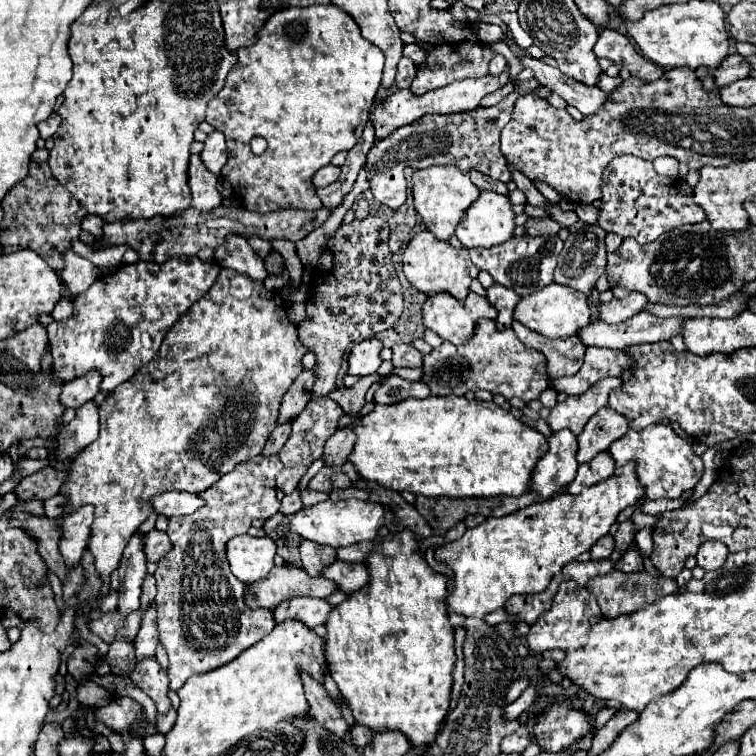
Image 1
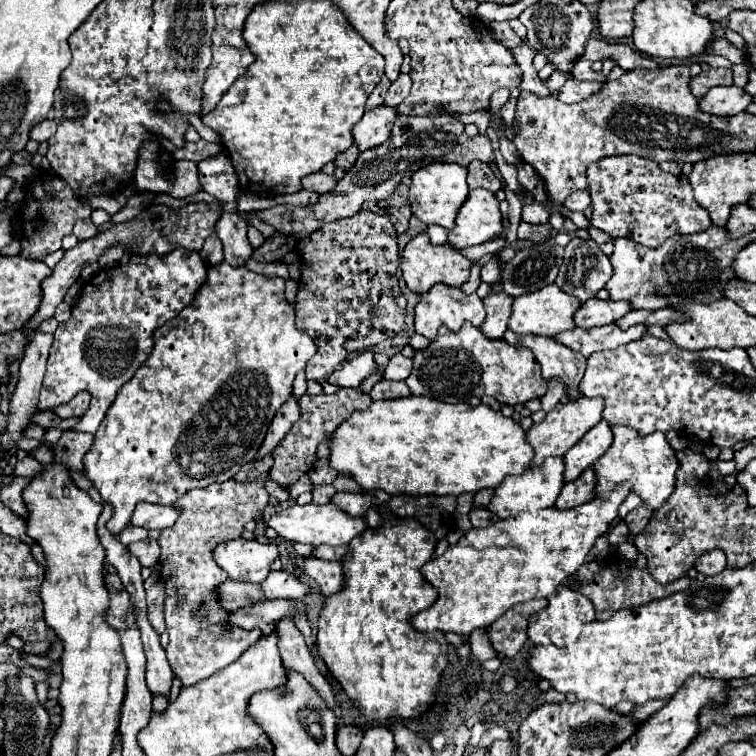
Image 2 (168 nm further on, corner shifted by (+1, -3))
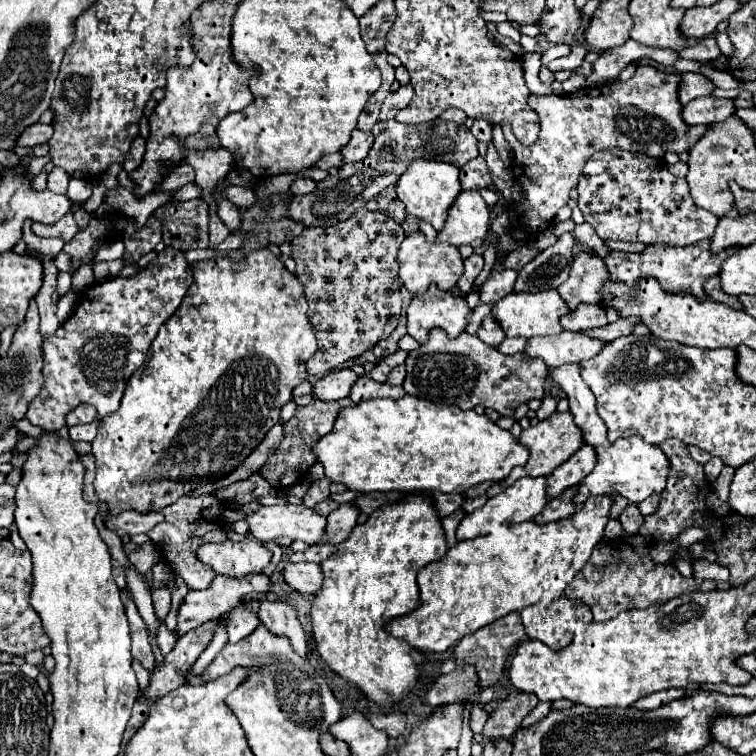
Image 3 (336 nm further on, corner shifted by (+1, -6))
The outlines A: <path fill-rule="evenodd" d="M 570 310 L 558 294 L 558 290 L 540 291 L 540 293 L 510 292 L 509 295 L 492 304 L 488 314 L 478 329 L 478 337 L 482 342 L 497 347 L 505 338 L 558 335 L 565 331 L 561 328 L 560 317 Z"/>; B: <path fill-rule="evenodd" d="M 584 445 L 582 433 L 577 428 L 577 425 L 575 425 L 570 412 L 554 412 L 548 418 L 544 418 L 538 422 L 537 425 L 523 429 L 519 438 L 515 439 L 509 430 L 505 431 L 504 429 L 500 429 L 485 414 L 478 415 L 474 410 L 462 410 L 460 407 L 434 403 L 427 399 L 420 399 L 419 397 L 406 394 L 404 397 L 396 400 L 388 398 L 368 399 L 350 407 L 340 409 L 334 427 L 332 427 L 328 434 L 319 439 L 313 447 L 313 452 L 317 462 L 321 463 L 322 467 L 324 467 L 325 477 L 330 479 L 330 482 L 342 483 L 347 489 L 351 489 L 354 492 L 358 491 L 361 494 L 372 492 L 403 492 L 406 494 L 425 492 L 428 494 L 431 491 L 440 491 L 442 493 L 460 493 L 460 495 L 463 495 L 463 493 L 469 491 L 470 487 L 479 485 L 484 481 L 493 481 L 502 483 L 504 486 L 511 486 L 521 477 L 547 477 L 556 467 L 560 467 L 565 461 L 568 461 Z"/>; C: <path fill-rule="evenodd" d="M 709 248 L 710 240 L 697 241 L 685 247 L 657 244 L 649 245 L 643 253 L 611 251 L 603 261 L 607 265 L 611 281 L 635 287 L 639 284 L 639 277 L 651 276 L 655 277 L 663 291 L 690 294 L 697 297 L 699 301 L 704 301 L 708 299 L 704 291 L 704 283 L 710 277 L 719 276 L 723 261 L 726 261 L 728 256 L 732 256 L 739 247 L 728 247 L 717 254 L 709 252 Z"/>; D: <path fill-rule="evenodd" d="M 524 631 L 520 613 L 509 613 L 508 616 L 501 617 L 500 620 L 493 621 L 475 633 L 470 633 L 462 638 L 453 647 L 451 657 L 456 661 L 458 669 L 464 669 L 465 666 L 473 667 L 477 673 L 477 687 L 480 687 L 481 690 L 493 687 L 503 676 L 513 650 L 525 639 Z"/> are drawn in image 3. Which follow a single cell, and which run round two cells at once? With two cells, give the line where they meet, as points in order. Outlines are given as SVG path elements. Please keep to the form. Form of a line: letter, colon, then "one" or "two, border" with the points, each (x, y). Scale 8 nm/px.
A: two, border (491, 314), (502, 329), (505, 337)
B: two, border (518, 438), (517, 440), (528, 452), (527, 461), (522, 465), (517, 465), (502, 482)
C: one
D: one

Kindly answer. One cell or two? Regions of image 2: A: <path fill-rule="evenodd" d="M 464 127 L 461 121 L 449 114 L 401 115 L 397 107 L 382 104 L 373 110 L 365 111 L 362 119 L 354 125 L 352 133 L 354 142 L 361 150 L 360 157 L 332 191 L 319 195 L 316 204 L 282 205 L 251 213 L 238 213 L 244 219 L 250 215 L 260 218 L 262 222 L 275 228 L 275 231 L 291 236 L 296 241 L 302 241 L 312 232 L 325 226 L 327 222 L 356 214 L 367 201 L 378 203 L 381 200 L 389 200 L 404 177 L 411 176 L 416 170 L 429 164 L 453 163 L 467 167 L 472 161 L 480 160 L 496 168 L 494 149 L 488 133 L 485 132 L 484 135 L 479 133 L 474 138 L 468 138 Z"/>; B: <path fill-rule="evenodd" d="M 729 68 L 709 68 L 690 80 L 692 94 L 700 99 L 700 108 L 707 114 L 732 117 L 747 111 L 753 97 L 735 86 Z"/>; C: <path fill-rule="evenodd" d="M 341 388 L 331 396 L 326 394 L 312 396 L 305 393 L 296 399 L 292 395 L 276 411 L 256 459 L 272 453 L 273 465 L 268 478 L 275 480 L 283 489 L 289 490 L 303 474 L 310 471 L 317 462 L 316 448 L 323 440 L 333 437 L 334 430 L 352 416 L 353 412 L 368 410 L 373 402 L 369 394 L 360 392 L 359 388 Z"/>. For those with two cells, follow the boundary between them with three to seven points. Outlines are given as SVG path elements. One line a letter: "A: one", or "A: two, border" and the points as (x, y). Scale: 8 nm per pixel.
A: two, border (401, 116), (393, 123), (389, 136), (385, 141), (361, 151)
B: two, border (733, 84), (716, 85), (701, 99)
C: two, border (299, 399), (299, 417), (273, 448), (272, 452)

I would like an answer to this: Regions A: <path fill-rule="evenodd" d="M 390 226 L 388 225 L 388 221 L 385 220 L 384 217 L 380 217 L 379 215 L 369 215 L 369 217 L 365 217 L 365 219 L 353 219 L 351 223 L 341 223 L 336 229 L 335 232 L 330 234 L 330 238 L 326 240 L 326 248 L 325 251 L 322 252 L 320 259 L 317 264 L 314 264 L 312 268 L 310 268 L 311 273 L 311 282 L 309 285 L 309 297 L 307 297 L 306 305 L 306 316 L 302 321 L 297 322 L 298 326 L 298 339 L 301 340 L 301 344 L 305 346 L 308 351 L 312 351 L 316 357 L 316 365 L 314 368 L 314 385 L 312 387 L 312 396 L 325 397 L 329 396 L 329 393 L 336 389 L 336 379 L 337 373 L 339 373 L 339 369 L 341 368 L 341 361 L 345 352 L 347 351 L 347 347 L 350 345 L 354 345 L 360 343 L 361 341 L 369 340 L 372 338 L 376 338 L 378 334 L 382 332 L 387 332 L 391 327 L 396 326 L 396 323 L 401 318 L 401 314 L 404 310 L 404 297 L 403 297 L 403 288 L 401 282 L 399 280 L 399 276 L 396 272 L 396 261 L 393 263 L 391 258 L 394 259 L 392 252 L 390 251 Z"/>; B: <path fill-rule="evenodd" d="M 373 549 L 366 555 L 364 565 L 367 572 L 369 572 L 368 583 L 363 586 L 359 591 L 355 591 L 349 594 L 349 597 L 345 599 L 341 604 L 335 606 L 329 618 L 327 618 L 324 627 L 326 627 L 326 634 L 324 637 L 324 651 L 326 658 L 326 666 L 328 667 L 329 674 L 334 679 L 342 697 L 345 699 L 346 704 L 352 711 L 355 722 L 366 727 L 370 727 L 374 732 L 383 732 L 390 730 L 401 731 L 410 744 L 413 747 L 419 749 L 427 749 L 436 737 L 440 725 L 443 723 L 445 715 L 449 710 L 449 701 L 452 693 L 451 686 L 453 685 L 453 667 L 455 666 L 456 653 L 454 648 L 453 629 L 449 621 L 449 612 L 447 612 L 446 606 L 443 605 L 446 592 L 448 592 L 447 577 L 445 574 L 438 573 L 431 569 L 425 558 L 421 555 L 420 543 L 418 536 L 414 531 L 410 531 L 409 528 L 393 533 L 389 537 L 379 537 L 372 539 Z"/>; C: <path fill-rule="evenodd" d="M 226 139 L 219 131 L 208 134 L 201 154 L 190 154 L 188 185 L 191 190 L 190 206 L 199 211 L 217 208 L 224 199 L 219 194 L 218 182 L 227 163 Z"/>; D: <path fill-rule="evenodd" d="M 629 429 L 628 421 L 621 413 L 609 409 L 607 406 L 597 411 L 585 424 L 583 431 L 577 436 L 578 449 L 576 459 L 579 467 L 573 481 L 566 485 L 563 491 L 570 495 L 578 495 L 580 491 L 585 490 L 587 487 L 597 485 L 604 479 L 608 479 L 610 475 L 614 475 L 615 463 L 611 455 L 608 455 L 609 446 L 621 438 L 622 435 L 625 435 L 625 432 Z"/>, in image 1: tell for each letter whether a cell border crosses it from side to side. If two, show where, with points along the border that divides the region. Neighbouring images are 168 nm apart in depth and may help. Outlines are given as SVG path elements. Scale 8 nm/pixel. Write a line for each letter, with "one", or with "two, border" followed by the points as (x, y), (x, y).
A: one
B: one
C: two, border (200, 154), (204, 166), (219, 180)
D: two, border (607, 451), (599, 452), (589, 461), (579, 465)

